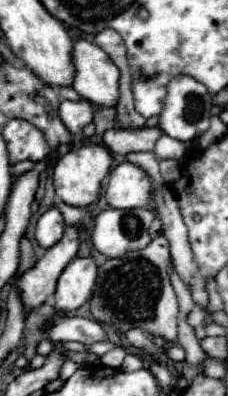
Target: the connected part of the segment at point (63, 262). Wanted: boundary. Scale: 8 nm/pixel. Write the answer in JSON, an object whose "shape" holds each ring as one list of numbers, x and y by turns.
{"shape":[[67,226,63,238,55,246,51,246,45,252,45,256,39,258,35,268,27,270,25,274,21,274,21,278,17,278,17,288,27,310,41,306,55,292,63,268,77,256,79,250,77,234,79,228]]}

